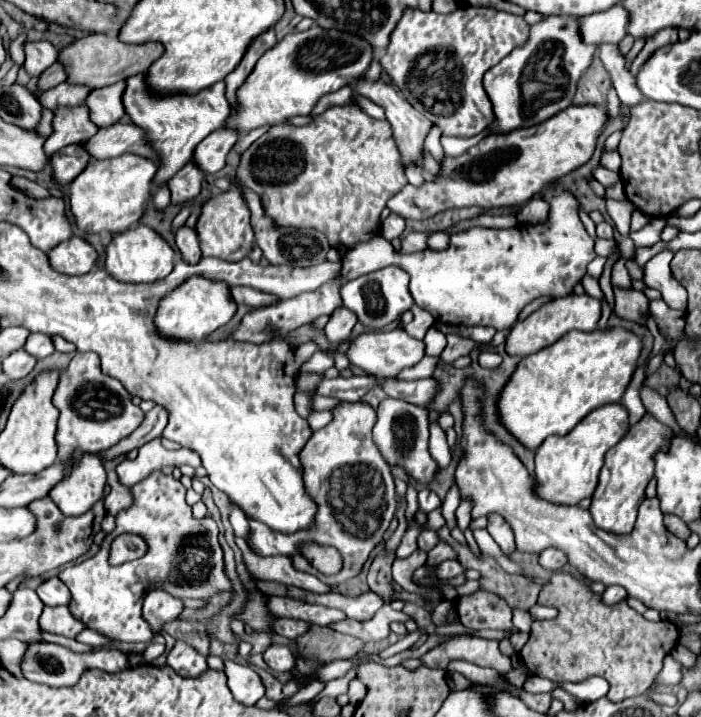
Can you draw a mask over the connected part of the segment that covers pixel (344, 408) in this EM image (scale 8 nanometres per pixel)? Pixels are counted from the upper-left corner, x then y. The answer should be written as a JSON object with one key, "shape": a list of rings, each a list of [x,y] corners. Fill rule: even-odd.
{"shape":[[[357,401],[357,403],[339,403],[333,409],[333,419],[329,425],[325,425],[319,431],[313,431],[313,435],[309,437],[307,445],[301,451],[301,463],[303,463],[303,477],[305,477],[305,487],[309,489],[309,495],[315,497],[319,511],[317,511],[317,529],[309,529],[309,533],[293,533],[293,535],[283,535],[283,533],[273,533],[271,529],[265,529],[265,525],[257,525],[257,521],[249,521],[251,525],[251,533],[249,533],[249,547],[253,547],[259,555],[287,555],[293,561],[293,567],[297,571],[305,571],[305,573],[313,573],[317,575],[323,583],[343,583],[351,577],[355,577],[365,559],[369,557],[369,553],[373,551],[375,545],[381,543],[393,515],[397,509],[397,499],[395,499],[395,483],[393,483],[393,475],[389,465],[385,463],[385,459],[381,457],[381,453],[377,451],[377,445],[371,439],[371,427],[375,421],[375,409],[369,403]],[[303,543],[319,543],[319,545],[329,545],[335,547],[341,553],[343,559],[343,567],[339,573],[335,575],[323,575],[321,571],[317,571],[299,551],[299,547]]]}

